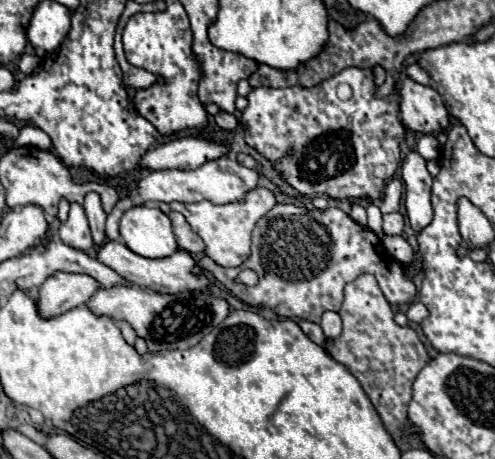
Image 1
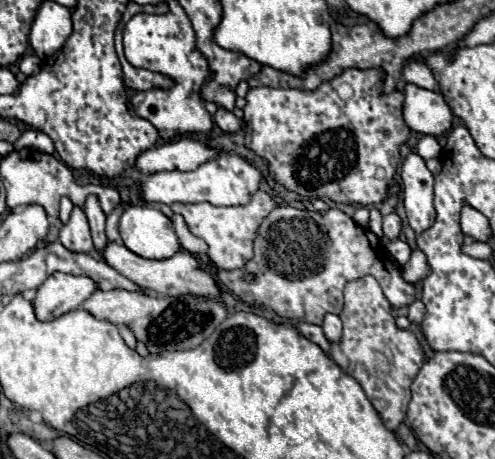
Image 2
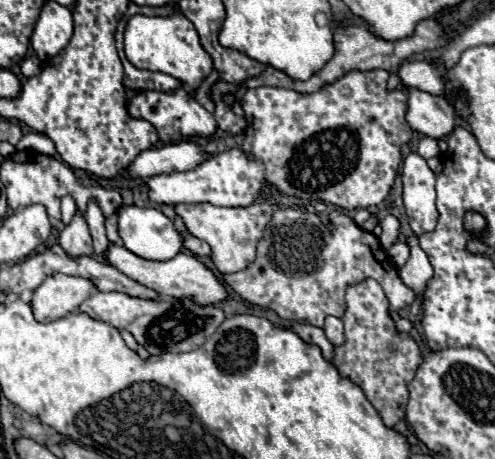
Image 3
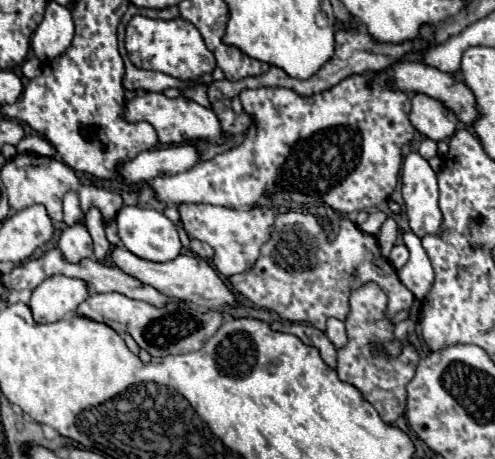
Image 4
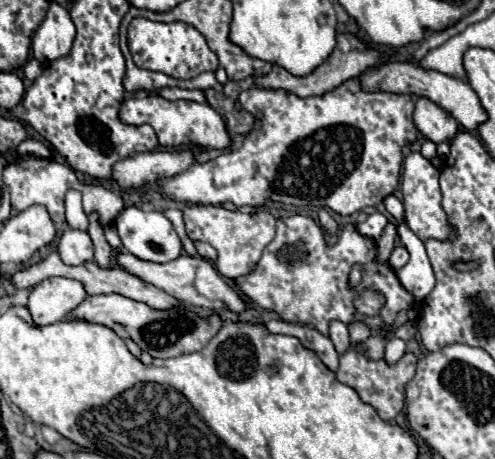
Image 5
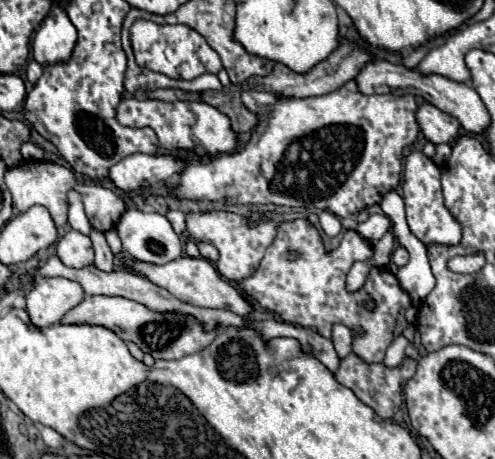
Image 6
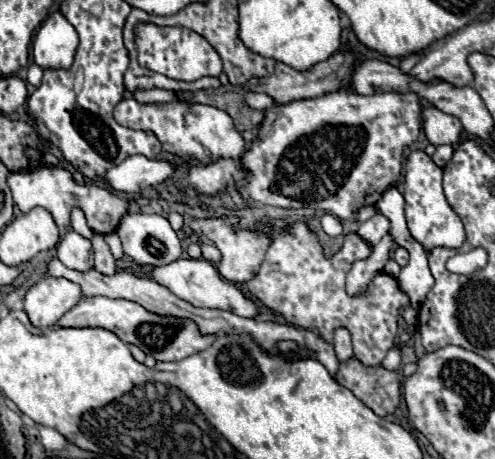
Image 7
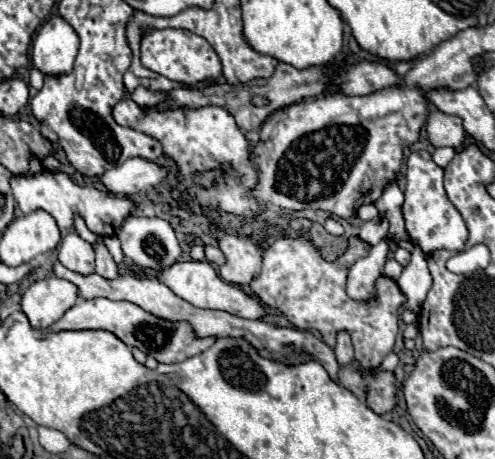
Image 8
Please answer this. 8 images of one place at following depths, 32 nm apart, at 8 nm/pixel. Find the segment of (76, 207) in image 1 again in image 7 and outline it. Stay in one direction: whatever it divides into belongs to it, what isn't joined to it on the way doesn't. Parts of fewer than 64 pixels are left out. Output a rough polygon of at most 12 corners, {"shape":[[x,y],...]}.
{"shape":[[70,230],[56,244],[72,270],[92,268],[92,244]]}

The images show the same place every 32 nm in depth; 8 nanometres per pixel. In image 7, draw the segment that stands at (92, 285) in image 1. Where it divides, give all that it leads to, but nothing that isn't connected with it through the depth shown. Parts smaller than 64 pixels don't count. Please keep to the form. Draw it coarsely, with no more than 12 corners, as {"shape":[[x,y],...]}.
{"shape":[[46,276],[24,298],[36,328],[54,326],[82,298],[78,284]]}

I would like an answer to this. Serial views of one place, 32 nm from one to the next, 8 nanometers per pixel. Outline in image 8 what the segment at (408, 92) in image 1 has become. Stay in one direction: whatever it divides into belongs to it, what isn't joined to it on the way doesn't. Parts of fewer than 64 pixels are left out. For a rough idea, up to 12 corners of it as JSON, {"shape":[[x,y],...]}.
{"shape":[[428,112],[426,132],[434,148],[466,144],[462,120]]}

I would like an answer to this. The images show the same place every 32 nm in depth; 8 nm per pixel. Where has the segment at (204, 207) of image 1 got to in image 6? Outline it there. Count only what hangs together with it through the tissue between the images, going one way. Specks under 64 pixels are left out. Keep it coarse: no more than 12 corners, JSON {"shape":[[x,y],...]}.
{"shape":[[222,210],[188,212],[186,232],[220,252],[238,282],[258,268],[276,222]]}

